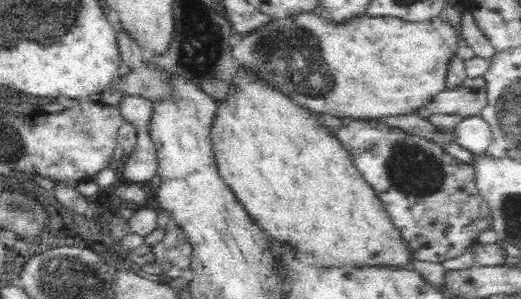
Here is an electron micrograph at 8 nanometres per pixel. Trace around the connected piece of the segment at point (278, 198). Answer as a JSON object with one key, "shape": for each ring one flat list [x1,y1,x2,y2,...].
{"shape":[[238,65,229,85,228,95,216,103,211,128,213,153,220,176,254,221,268,229,274,239,294,241,300,249,318,253,324,265,409,266,412,257,408,246,337,134,324,125,323,117,271,85,252,66]]}

